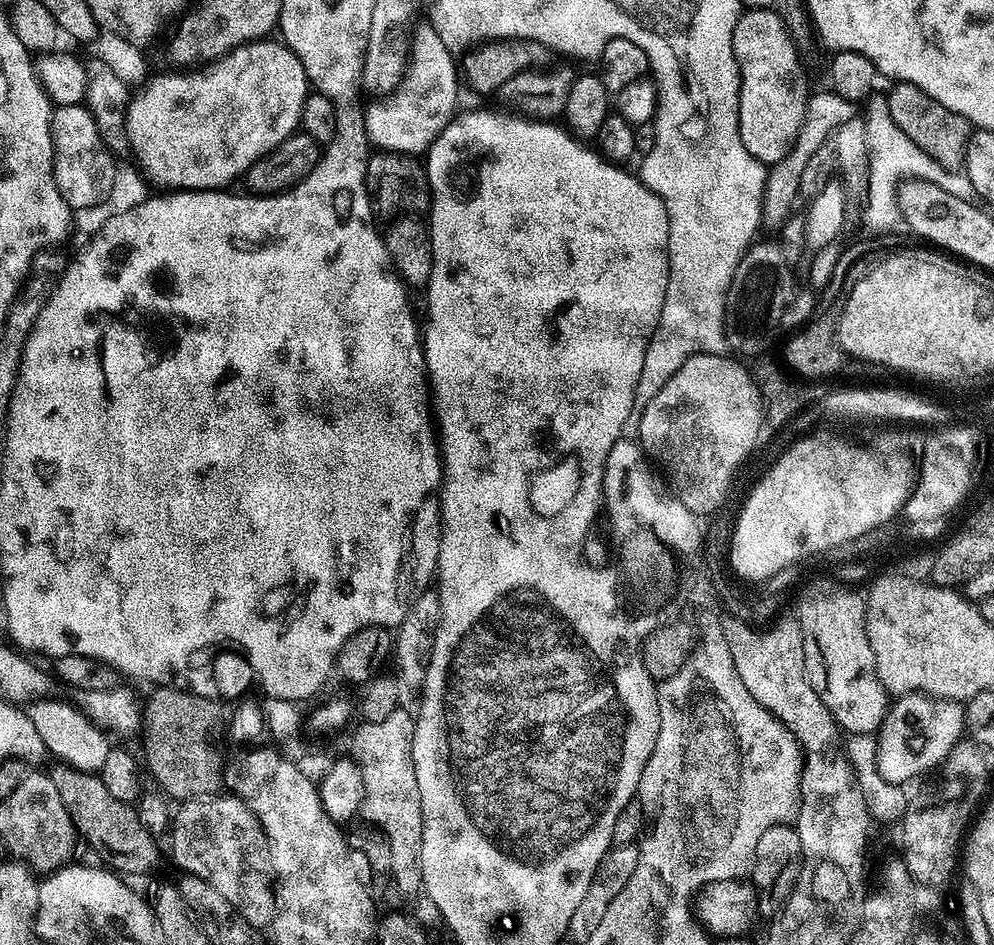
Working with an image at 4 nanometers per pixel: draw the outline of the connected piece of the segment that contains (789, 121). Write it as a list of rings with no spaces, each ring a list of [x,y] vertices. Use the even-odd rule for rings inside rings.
[[[753,8],[745,11],[741,15],[740,20],[734,28],[734,38],[732,39],[734,46],[734,54],[736,61],[740,67],[740,137],[742,138],[742,146],[746,146],[746,150],[750,150],[750,154],[758,162],[762,162],[765,166],[771,166],[784,160],[788,154],[792,152],[798,134],[802,130],[802,122],[806,114],[806,106],[808,105],[808,98],[810,95],[810,87],[808,88],[808,76],[804,73],[804,64],[800,61],[800,52],[797,41],[794,39],[791,32],[788,31],[788,26],[784,22],[784,17],[779,11],[772,8]]]

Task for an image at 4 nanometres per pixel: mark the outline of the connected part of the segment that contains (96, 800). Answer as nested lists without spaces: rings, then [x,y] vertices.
[[[60,766],[54,772],[56,785],[60,787],[60,797],[76,827],[79,839],[84,840],[89,849],[103,855],[103,863],[111,871],[121,874],[151,873],[156,864],[156,844],[153,833],[145,828],[133,805],[118,802],[110,790],[101,782],[99,775],[79,773],[67,766]]]

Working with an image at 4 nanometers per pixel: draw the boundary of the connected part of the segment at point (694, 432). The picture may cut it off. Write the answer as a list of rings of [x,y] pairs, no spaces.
[[[705,352],[692,356],[648,400],[643,414],[640,416],[638,444],[643,448],[647,459],[662,473],[667,487],[673,496],[681,500],[687,510],[699,518],[705,518],[728,496],[728,487],[732,484],[732,475],[736,467],[747,458],[760,436],[762,428],[762,405],[756,383],[752,381],[752,373],[747,367],[739,364],[739,359],[731,355],[711,356]]]

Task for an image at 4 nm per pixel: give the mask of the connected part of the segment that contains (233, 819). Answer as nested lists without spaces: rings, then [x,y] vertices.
[[[203,794],[192,800],[185,800],[175,809],[170,820],[170,837],[172,836],[172,860],[188,876],[197,876],[215,886],[255,928],[267,929],[276,916],[278,907],[274,895],[274,877],[272,859],[267,846],[267,836],[263,832],[258,818],[235,794],[210,796]]]

